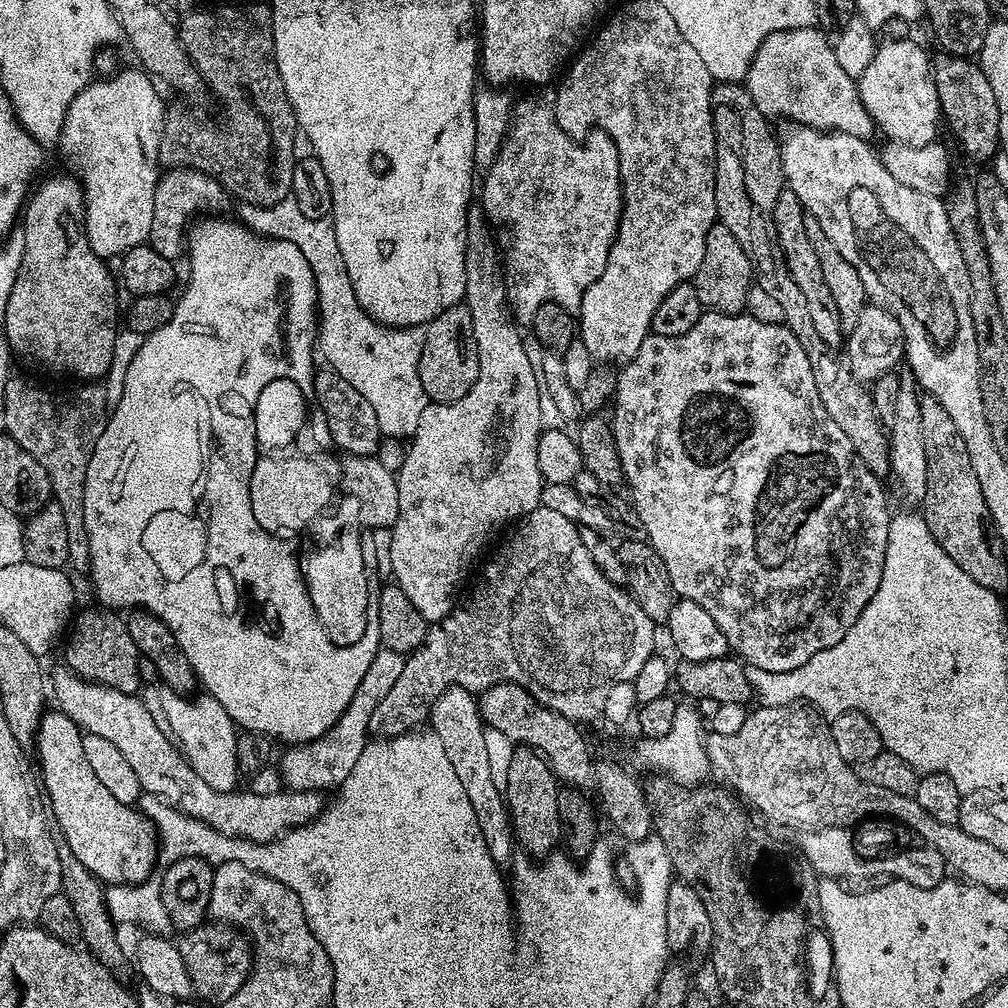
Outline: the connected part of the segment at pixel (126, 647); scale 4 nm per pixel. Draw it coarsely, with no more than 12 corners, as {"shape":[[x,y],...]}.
{"shape":[[75,613],[63,663],[135,693],[141,655],[125,617]]}

